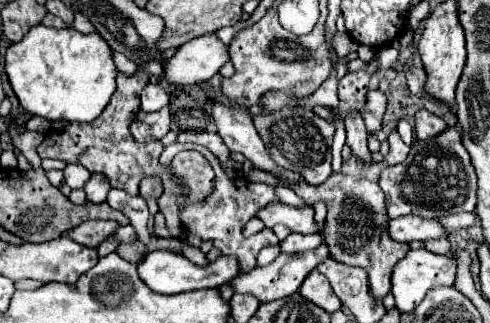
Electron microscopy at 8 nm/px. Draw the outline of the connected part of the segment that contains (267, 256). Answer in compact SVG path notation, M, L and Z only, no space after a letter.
M272 245L272 247L262 249L262 251L258 253L258 265L262 267L262 265L272 263L272 261L278 257L278 253L280 253L280 245Z

